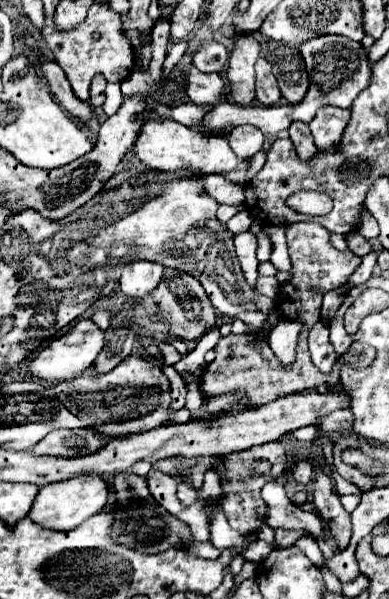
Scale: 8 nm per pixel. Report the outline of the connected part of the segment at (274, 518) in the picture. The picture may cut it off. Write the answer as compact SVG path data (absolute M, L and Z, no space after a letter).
M269 482L263 486L263 500L267 502L267 518L265 522L271 528L285 528L285 530L307 530L311 536L325 540L327 528L323 520L315 512L295 508L285 492L283 484Z

